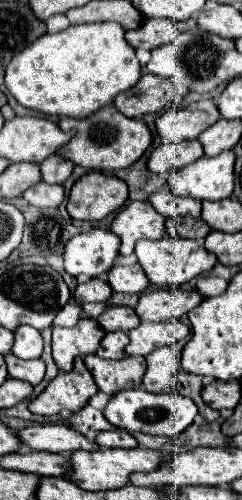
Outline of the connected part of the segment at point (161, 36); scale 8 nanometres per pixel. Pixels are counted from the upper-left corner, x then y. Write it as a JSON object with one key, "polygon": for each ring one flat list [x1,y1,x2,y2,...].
{"polygon":[[143,20,143,24,137,30,125,32,125,40,133,48,147,48,147,50,169,44,177,36,179,36,179,30,173,20]]}

